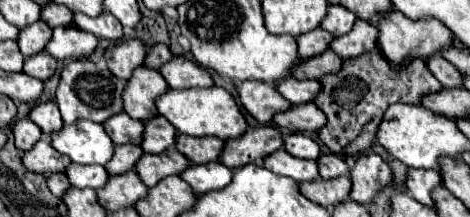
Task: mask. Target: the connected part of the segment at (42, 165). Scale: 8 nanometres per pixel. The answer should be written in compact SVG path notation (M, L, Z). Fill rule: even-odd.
M47 138L37 142L29 152L21 154L21 162L25 164L27 170L39 172L39 174L49 174L49 172L63 172L69 166L69 158L61 156Z

